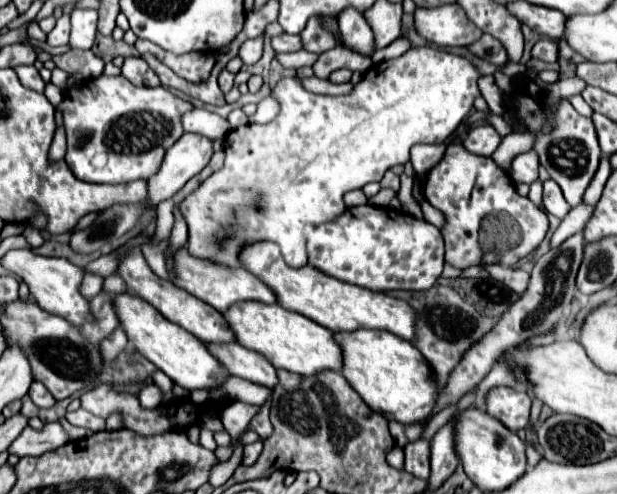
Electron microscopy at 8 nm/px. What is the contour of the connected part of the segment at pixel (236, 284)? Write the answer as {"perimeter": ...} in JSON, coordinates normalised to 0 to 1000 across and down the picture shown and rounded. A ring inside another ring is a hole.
{"perimeter":[[[290,504],[284,516],[280,573],[287,581],[300,585],[303,593],[316,597],[319,605],[339,613],[342,621],[348,621],[358,634],[365,634],[374,617],[391,613],[391,609],[423,609],[433,617],[449,613],[449,597],[439,589],[439,581],[433,581],[426,569],[420,569],[420,561],[413,561],[407,549],[400,549],[394,540],[374,545],[365,536],[348,536],[332,524],[319,524],[319,520],[310,520],[300,504]]]}

